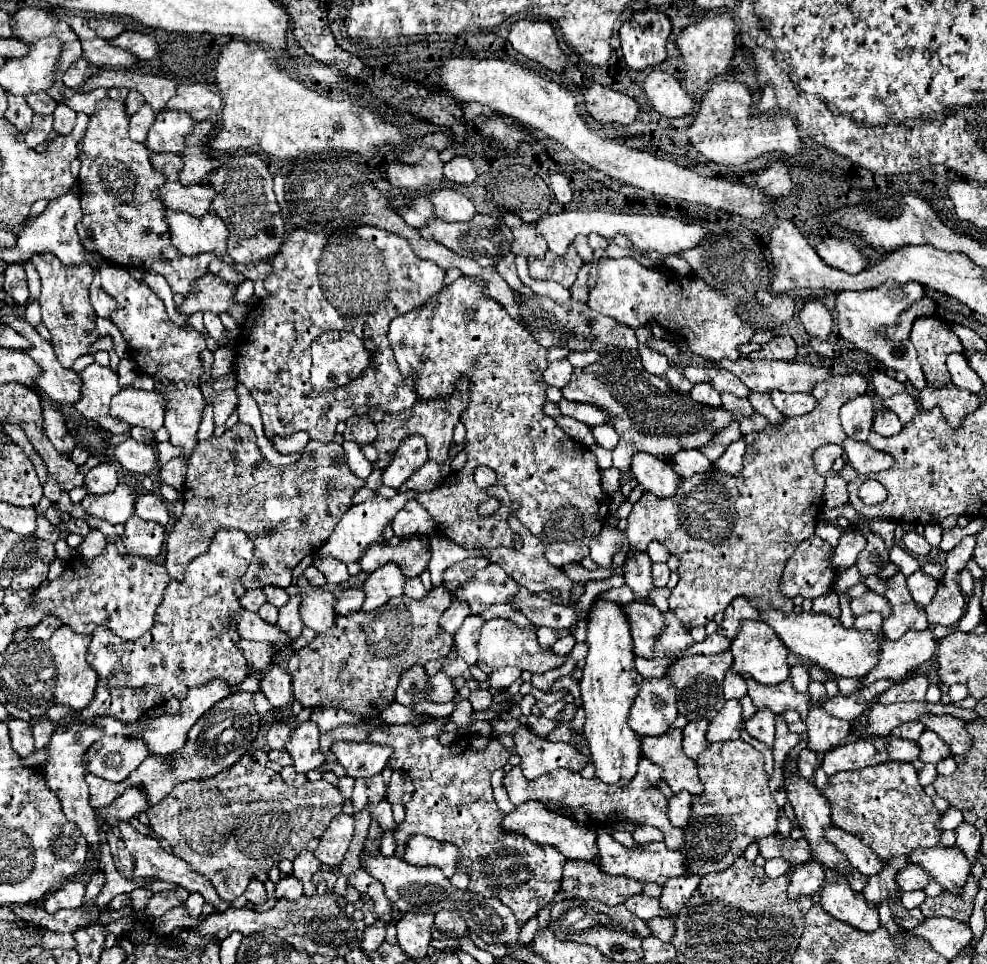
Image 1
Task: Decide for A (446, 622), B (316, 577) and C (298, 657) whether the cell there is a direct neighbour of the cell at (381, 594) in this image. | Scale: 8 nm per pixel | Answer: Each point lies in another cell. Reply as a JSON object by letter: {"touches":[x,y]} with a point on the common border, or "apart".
{"A":"apart","B":"apart","C":{"touches":[381,605]}}

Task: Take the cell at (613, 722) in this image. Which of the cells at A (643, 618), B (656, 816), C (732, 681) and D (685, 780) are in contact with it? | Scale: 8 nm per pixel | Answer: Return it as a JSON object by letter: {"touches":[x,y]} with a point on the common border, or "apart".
{"A":{"touches":[630,630]},"B":{"touches":[626,782]},"C":"apart","D":{"touches":[641,746]}}

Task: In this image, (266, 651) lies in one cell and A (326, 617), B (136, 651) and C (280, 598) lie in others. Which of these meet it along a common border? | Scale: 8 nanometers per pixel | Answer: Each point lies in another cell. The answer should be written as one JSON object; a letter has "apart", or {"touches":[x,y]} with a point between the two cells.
{"A":"apart","B":{"touches":[242,652]},"C":"apart"}

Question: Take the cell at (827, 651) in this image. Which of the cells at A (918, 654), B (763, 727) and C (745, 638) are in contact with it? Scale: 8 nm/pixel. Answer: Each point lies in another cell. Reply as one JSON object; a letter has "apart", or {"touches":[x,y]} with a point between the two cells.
{"A":{"touches":[877,661]},"B":"apart","C":{"touches":[775,633]}}

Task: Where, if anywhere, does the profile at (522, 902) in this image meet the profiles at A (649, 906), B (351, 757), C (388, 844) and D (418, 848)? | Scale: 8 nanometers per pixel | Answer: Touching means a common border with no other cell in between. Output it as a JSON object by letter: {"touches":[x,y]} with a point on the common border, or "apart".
{"A":"apart","B":{"touches":[383,744]},"C":{"touches":[396,844]},"D":{"touches":[438,841]}}

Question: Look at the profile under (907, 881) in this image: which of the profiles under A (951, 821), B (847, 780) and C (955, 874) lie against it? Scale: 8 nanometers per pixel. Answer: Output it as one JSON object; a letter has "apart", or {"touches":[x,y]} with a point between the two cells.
{"A":"apart","B":{"touches":[899,873]},"C":{"touches":[924,869]}}

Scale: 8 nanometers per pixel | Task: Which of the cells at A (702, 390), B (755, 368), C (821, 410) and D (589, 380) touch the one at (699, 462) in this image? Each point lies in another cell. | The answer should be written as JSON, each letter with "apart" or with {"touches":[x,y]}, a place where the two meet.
{"A":"apart","B":"apart","C":{"touches":[697,473]},"D":{"touches":[683,449]}}

